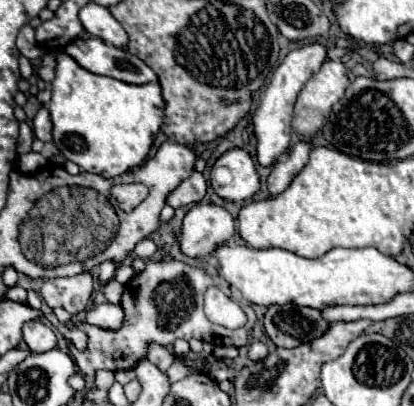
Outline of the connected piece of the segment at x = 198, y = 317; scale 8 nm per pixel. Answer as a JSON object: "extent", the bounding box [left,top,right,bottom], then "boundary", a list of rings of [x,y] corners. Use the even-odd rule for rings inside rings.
{"extent":[69,261,257,379],"boundary":[[[147,261],[145,271],[135,275],[129,281],[129,285],[125,287],[125,293],[121,299],[121,307],[125,311],[125,325],[119,331],[107,331],[107,329],[89,325],[89,323],[79,325],[89,335],[89,345],[85,351],[77,351],[69,343],[69,353],[73,355],[79,371],[93,379],[95,371],[99,369],[109,369],[109,371],[131,369],[131,367],[135,367],[135,363],[139,359],[145,357],[147,345],[151,341],[167,347],[167,345],[173,345],[175,339],[189,341],[191,337],[197,337],[197,339],[213,343],[213,345],[233,345],[237,349],[245,347],[249,331],[253,329],[253,325],[257,321],[251,303],[247,303],[245,299],[237,299],[249,317],[245,327],[229,331],[221,325],[215,325],[203,313],[203,293],[211,285],[219,287],[225,295],[235,297],[233,291],[227,287],[227,283],[207,275],[205,271],[201,271],[197,267],[189,267],[181,261]]]}

